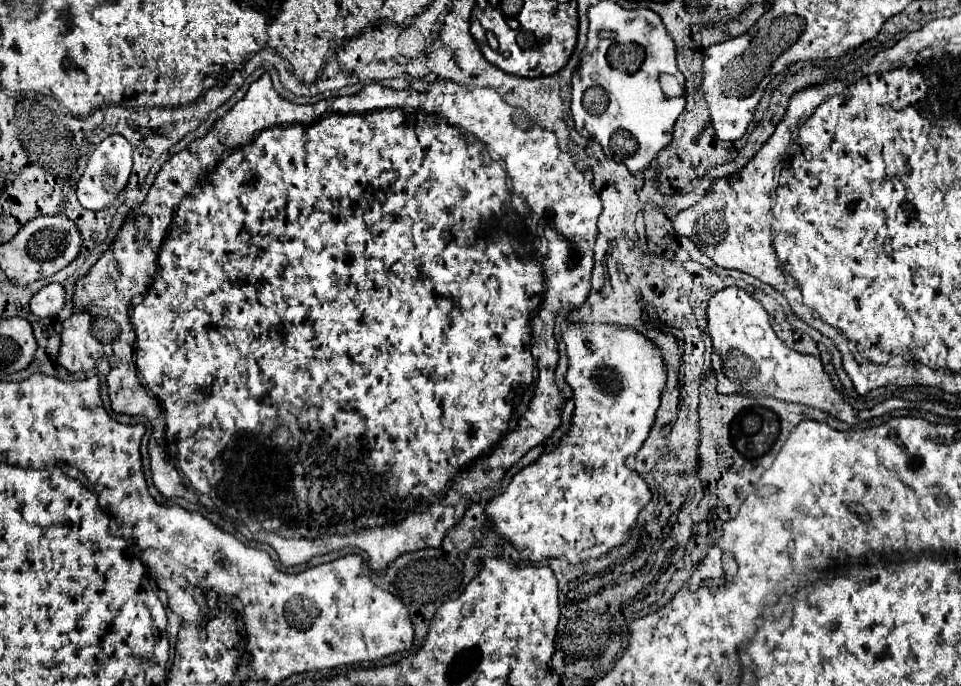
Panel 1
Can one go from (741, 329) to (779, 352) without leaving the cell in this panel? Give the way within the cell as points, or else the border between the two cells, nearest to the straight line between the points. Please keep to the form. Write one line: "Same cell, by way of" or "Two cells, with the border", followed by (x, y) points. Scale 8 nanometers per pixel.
Same cell, by way of (742, 339), (776, 346)

